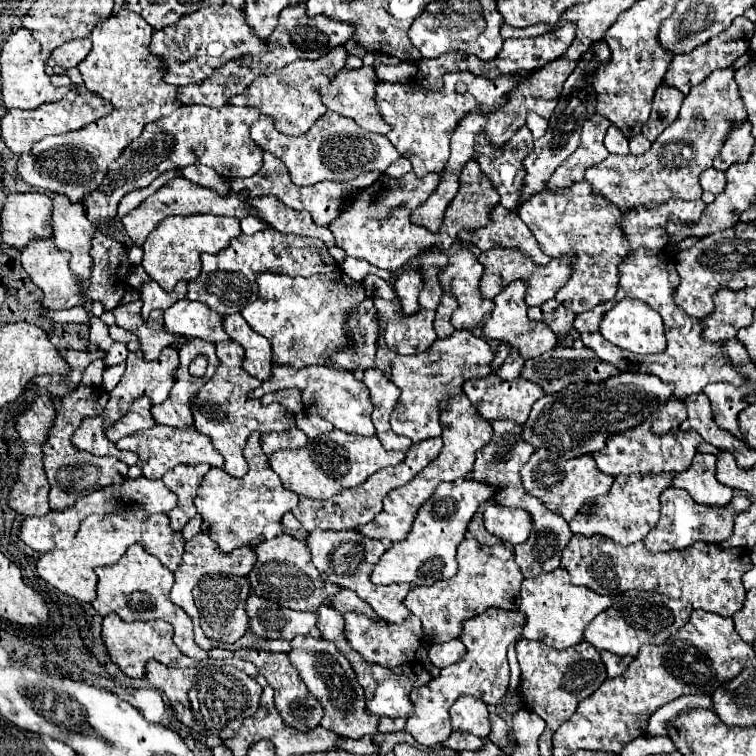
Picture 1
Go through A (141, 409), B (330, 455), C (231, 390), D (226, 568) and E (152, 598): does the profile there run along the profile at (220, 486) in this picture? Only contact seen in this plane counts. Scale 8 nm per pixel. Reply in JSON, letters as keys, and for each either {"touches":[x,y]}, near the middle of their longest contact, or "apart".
{"A":"apart","B":{"touches":[280,479]},"C":{"touches":[244,457]},"D":{"touches":[218,544]},"E":"apart"}

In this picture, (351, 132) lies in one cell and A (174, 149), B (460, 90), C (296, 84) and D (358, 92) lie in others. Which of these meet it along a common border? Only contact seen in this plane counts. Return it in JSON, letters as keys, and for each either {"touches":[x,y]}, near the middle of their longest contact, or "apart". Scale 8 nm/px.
{"A":{"touches":[252,139]},"B":{"touches":[393,145]},"C":{"touches":[287,134]},"D":{"touches":[355,122]}}

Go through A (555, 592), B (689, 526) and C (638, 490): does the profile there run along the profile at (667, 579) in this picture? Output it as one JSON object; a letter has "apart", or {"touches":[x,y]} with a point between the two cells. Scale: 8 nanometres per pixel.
{"A":{"touches":[582,585]},"B":{"touches":[677,549]},"C":{"touches":[608,538]}}

